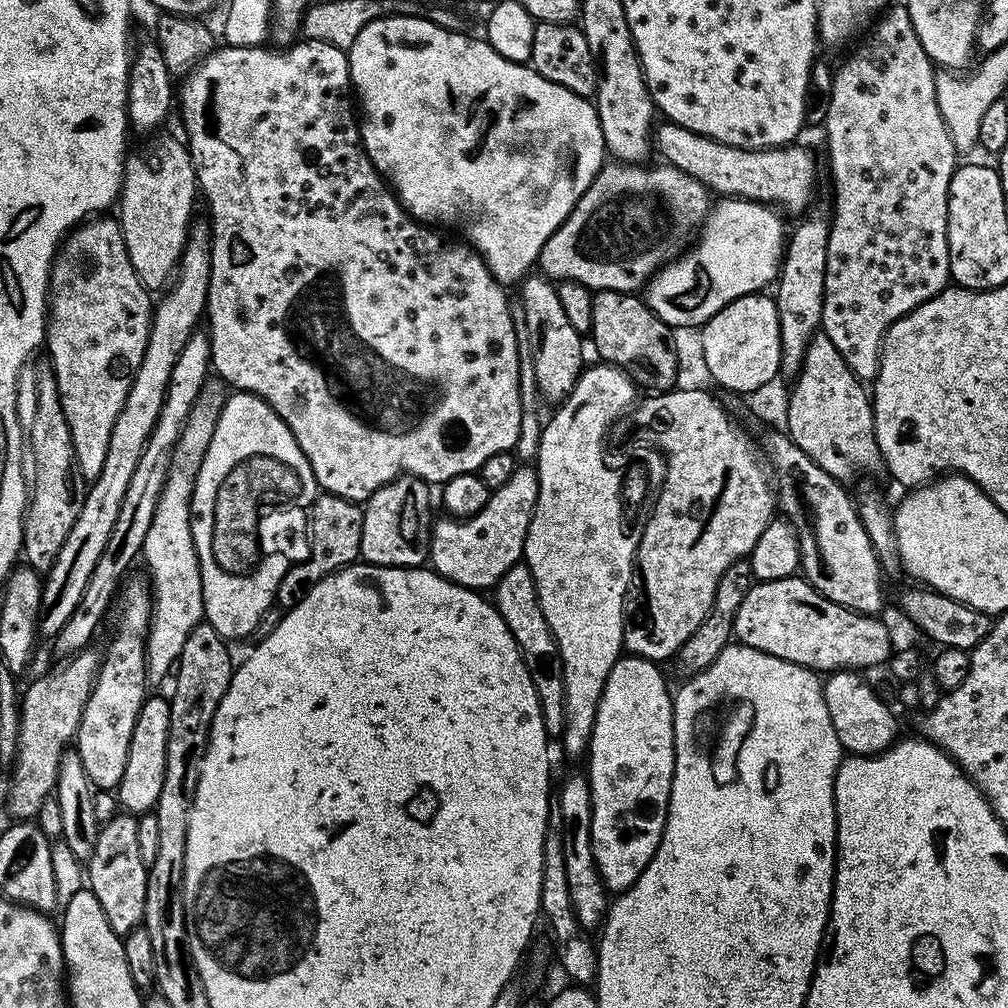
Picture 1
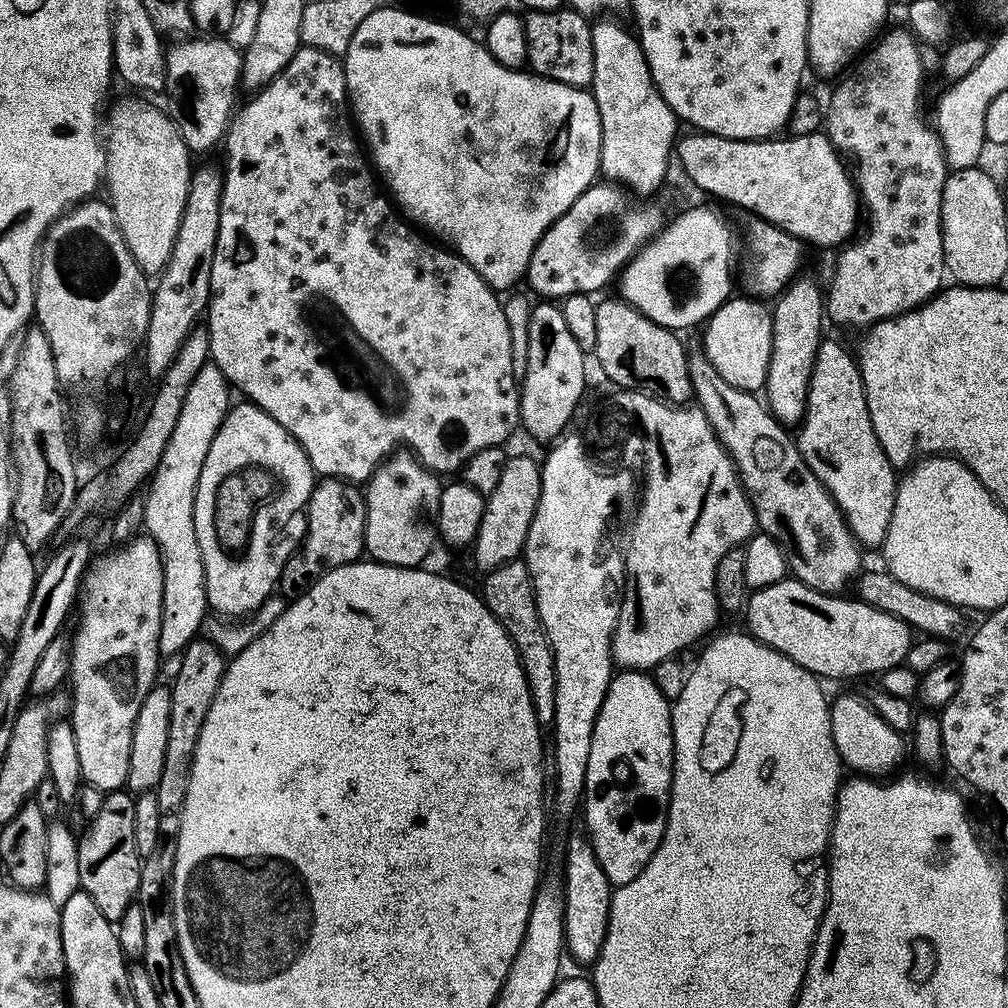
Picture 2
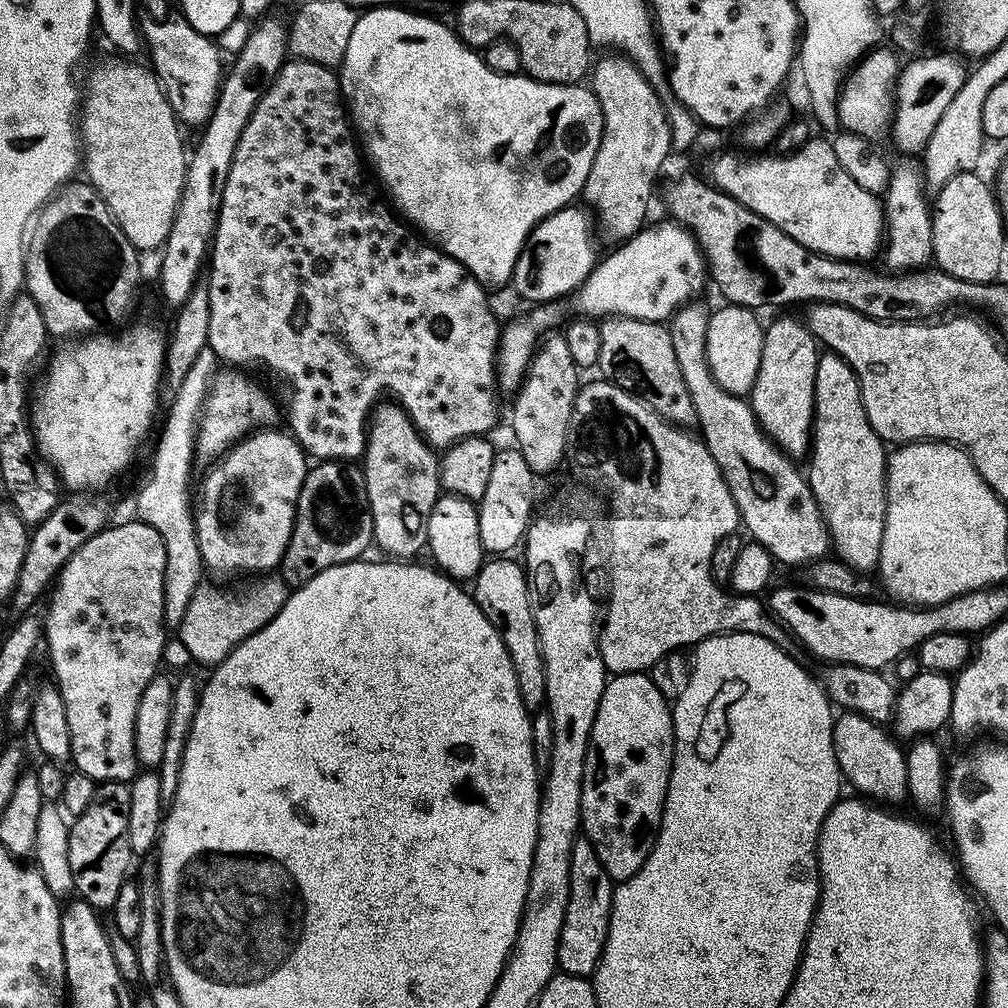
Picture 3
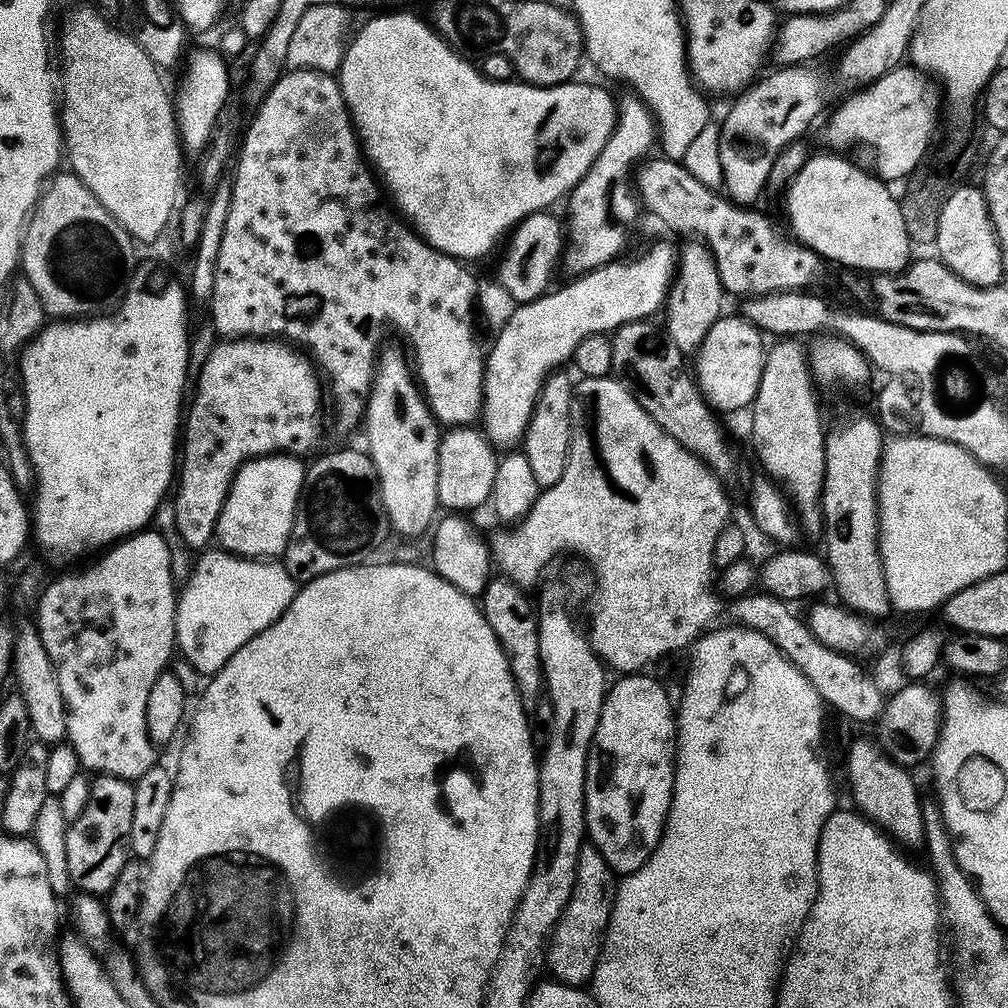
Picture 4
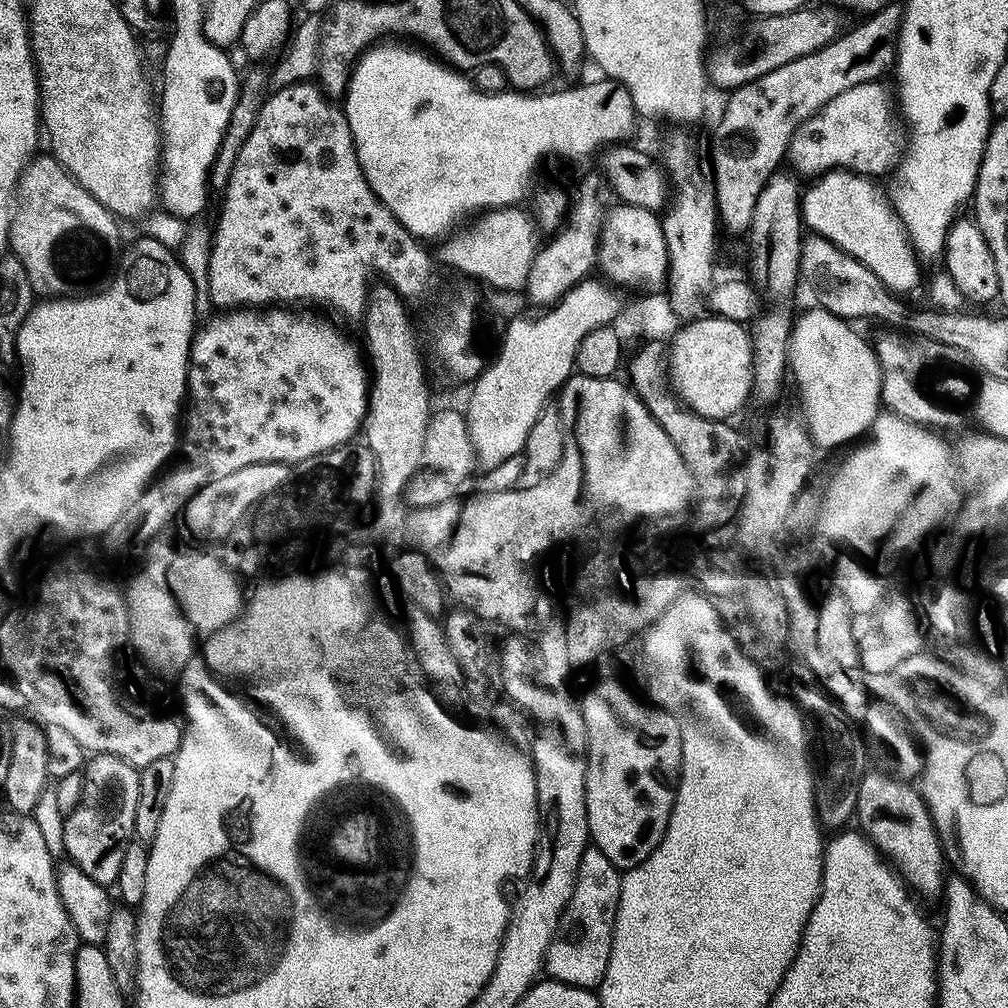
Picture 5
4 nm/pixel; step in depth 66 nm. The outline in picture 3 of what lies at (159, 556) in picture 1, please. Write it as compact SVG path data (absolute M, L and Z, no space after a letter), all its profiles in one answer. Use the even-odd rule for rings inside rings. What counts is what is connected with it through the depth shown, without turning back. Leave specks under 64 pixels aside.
M206 347L194 361L179 389L174 392L156 453L152 456L152 474L135 502L135 515L143 524L154 526L166 546L166 570L164 571L164 623L169 629L179 629L184 621L188 607L202 587L206 565L196 537L196 517L194 515L194 496L192 500L192 468L196 464L196 431L212 380L218 371L218 361L214 350Z

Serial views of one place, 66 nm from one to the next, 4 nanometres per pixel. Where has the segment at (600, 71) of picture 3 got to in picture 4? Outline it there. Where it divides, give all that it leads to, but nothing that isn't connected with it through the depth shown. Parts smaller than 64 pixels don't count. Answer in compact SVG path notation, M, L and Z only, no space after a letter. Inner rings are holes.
M635 94L620 96L616 105L616 125L598 158L586 170L586 174L577 184L571 185L566 197L568 220L566 219L566 247L562 257L563 267L569 268L572 274L593 272L604 264L613 263L621 255L624 243L628 240L628 231L636 224L636 215L642 212L641 201L634 187L634 169L651 153L651 148L658 144L658 125L652 109Z

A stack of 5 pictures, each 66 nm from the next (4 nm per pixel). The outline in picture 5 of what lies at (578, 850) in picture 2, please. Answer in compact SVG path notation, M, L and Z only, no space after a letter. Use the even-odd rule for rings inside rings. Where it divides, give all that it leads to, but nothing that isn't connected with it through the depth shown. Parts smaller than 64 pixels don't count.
M585 848L578 862L578 878L574 882L570 902L564 907L564 917L560 920L556 938L548 948L546 972L551 979L589 990L603 983L612 957L621 875L621 869L616 868L599 848Z

